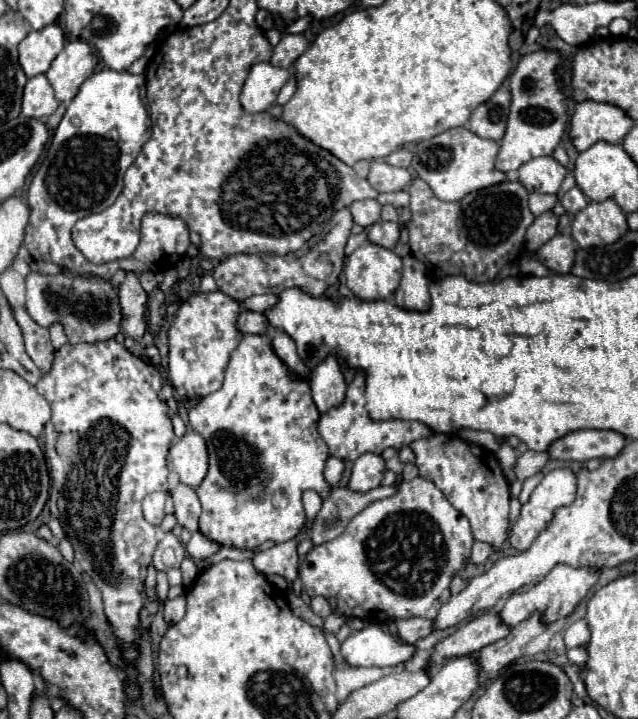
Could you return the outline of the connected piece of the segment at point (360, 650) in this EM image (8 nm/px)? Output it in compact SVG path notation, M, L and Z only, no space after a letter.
M370 624L342 642L342 656L352 666L400 666L410 660L414 646L386 634L380 624Z

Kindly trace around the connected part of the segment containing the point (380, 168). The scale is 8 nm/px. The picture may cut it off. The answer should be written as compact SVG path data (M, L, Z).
M376 160L376 162L372 162L368 182L378 192L398 192L398 190L408 188L408 184L412 182L412 176L406 168L390 166L382 160Z

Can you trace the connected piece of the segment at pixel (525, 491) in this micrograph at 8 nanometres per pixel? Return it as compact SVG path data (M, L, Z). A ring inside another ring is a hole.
M536 474L536 476L530 476L530 478L526 478L524 480L524 484L522 484L522 492L520 492L520 496L518 496L518 500L522 502L522 504L526 504L528 502L528 496L530 496L530 492L536 488L536 484L542 480L542 476L544 474Z

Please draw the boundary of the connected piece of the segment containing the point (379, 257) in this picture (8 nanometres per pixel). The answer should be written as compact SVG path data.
M364 242L346 260L344 274L346 274L348 288L352 290L352 294L356 298L360 298L360 300L392 300L394 292L400 284L400 278L402 278L402 260L396 252L392 252L388 248L382 248L372 242Z

